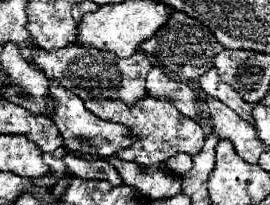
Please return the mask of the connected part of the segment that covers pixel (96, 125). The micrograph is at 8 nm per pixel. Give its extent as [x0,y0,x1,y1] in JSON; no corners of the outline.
[47,78,133,156]

